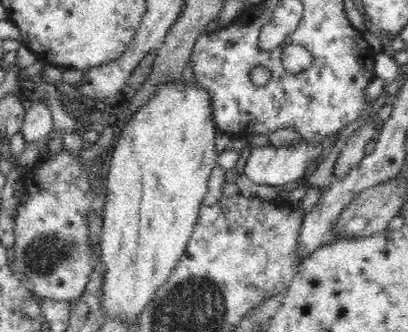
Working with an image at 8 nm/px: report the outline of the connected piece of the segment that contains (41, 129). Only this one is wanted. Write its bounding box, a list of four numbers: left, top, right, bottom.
[21,98,54,144]

